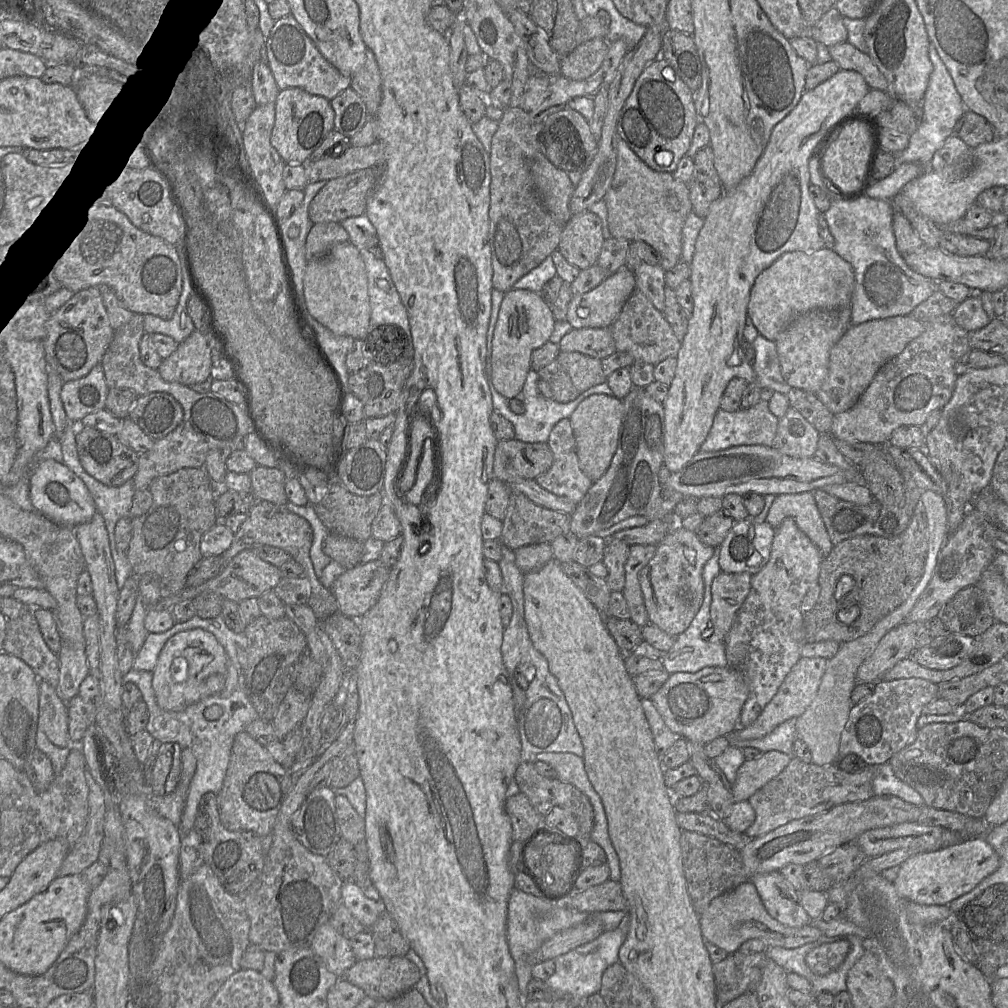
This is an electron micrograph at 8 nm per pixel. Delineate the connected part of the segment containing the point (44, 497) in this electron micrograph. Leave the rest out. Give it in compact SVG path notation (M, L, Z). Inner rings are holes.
M37 461L28 475L29 496L35 509L49 515L55 523L71 528L86 523L97 512L93 497L84 484L63 462Z

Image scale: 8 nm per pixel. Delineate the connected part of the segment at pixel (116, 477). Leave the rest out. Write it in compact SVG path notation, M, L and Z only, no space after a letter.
M78 426L76 445L84 470L107 486L119 487L133 479L138 471L139 454L122 444L115 434L103 432L88 426Z

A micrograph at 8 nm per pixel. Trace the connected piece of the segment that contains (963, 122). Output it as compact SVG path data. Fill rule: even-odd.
M966 108L954 127L954 135L957 135L970 148L994 140L994 130L990 122Z

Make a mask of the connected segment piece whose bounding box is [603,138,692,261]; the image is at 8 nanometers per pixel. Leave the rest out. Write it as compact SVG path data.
M618 138L616 169L603 200L612 238L643 241L657 250L663 260L681 260L682 227L692 211L687 183L675 179L670 172L652 170Z

